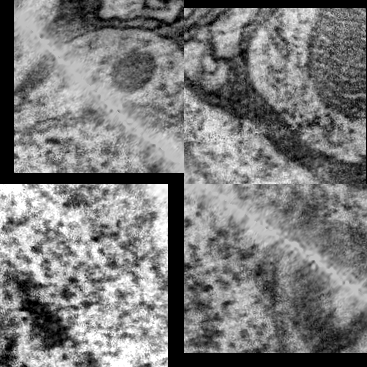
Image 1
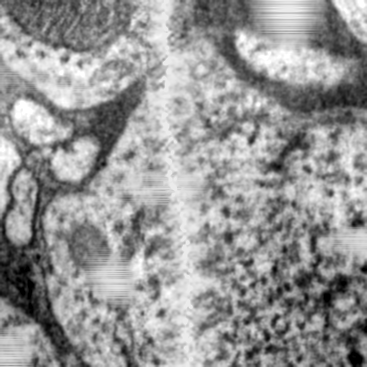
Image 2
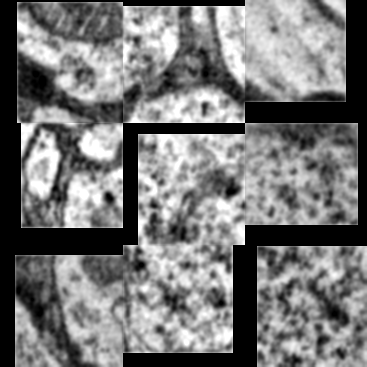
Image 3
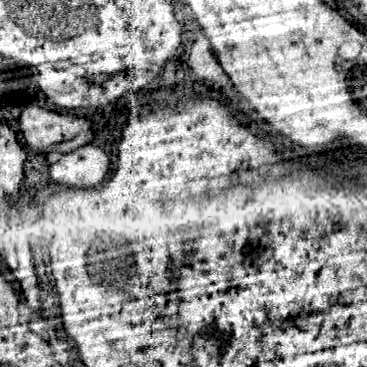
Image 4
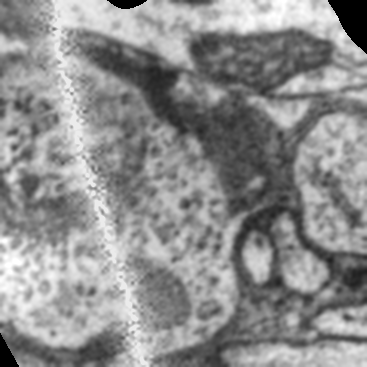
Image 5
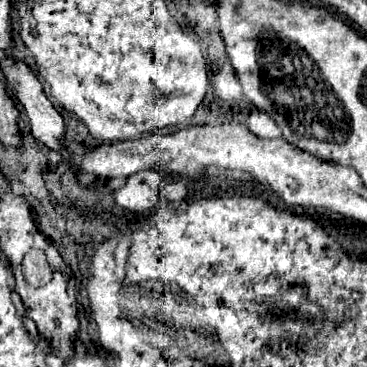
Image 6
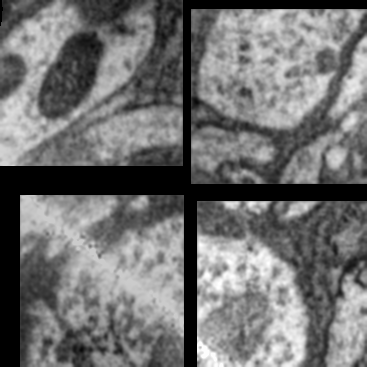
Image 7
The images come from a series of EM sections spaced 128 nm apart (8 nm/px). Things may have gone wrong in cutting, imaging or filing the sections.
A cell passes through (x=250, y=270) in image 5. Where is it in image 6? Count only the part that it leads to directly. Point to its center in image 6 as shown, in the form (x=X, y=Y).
(x=142, y=193)

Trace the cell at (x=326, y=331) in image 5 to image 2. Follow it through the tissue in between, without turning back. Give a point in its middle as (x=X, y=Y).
(x=19, y=224)

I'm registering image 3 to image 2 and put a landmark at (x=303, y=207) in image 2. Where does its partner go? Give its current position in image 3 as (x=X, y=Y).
(x=296, y=196)

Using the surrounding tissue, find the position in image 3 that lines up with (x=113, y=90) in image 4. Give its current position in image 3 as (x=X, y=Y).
(x=123, y=96)

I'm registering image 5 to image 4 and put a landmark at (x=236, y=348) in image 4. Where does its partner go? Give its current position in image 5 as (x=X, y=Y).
(x=34, y=215)

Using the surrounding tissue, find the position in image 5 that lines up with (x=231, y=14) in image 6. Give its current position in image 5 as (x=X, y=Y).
(x=350, y=69)

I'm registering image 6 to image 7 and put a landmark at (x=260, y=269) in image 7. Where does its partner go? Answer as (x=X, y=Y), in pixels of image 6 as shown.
(x=150, y=266)

